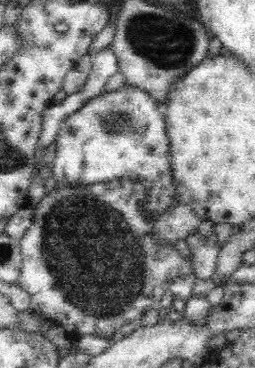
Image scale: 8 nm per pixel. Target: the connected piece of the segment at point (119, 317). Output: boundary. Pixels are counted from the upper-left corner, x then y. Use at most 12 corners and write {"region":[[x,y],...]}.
{"region":[[144,181],[73,182],[17,244],[31,310],[108,338],[191,257]]}

